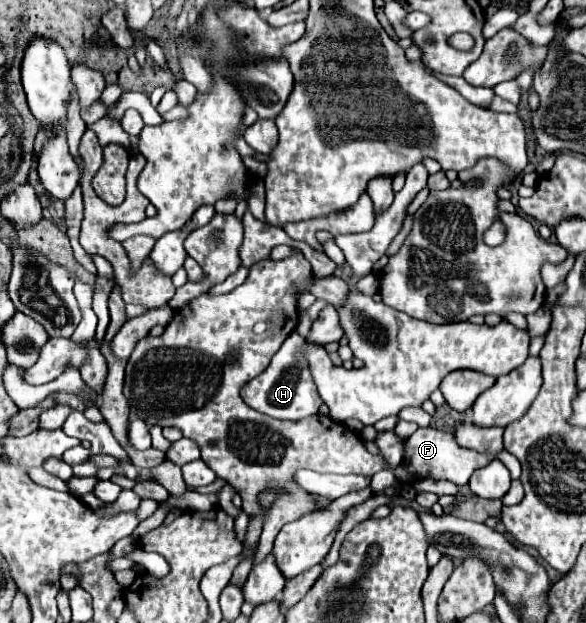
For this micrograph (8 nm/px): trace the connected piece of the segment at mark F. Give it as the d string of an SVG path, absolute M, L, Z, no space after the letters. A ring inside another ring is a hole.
M417 429L405 443L405 461L403 461L403 467L407 469L407 473L411 477L415 477L417 473L417 479L425 479L425 477L431 477L431 479L447 479L447 481L453 481L455 485L467 485L471 473L483 465L487 465L493 457L489 453L479 453L479 451L473 451L473 449L463 449L459 445L455 445L455 439L451 437L451 433L445 433L445 431L439 431L439 429Z

